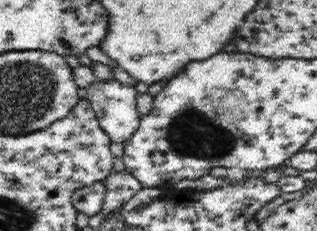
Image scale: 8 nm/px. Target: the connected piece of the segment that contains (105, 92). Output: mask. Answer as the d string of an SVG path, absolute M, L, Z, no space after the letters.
M118 80L100 81L87 88L90 103L100 128L112 142L126 142L136 132L141 114L136 109L134 86L122 84Z

